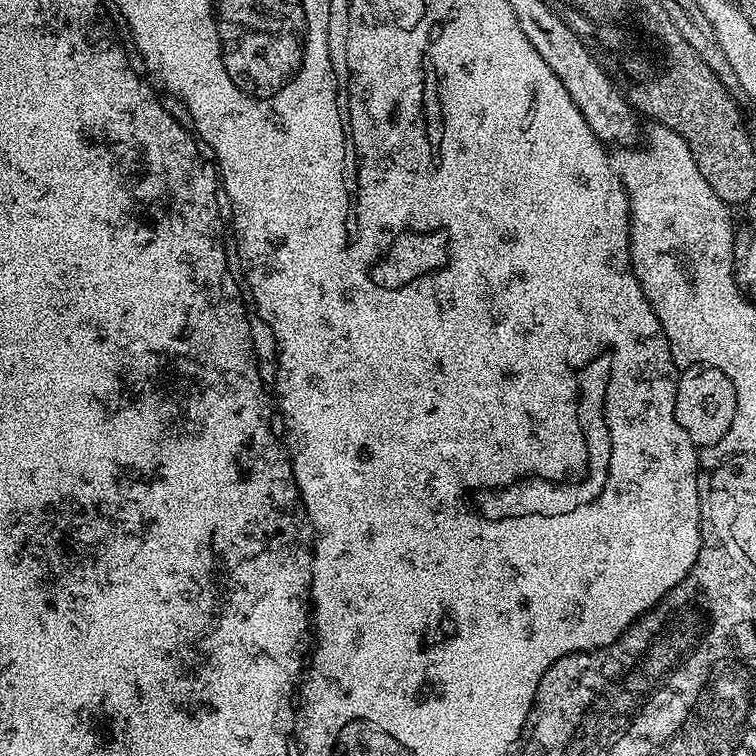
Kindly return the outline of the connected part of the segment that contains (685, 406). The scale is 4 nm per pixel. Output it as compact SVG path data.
M701 360L678 369L674 402L676 421L682 430L686 430L690 442L697 449L715 450L718 442L731 443L739 406L740 388L736 388L736 380L732 380L730 373L724 372L721 364Z

